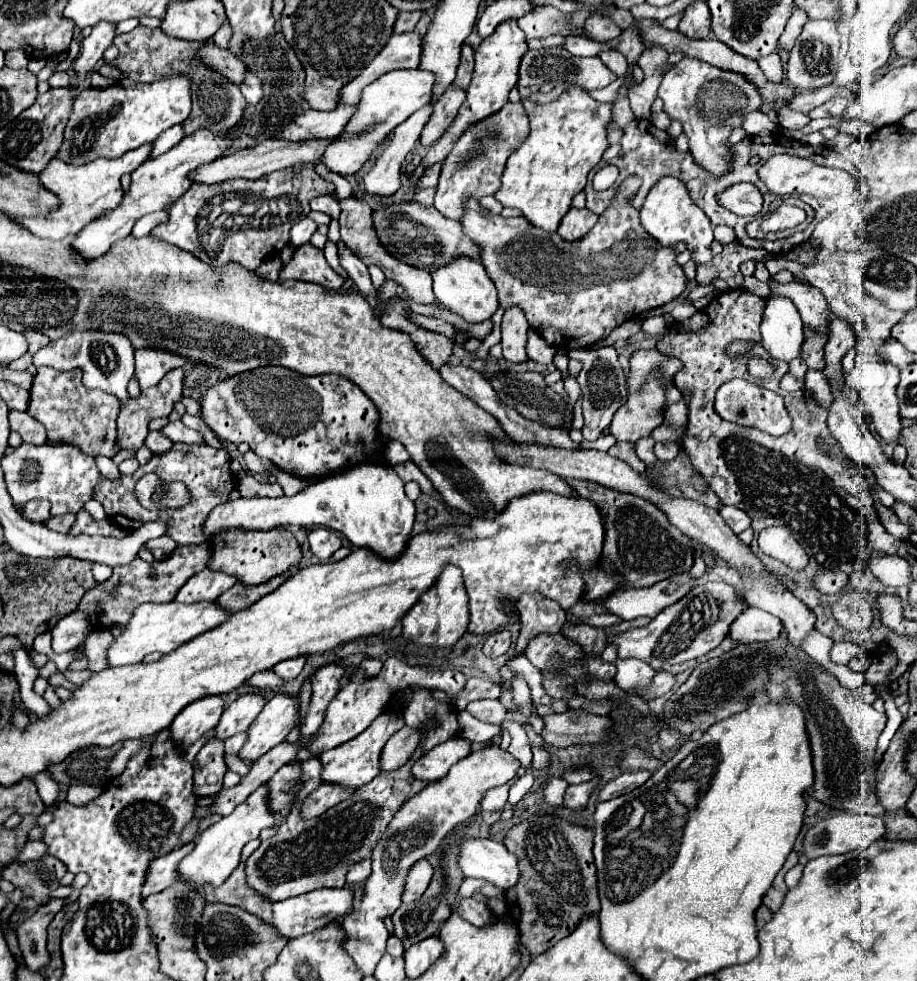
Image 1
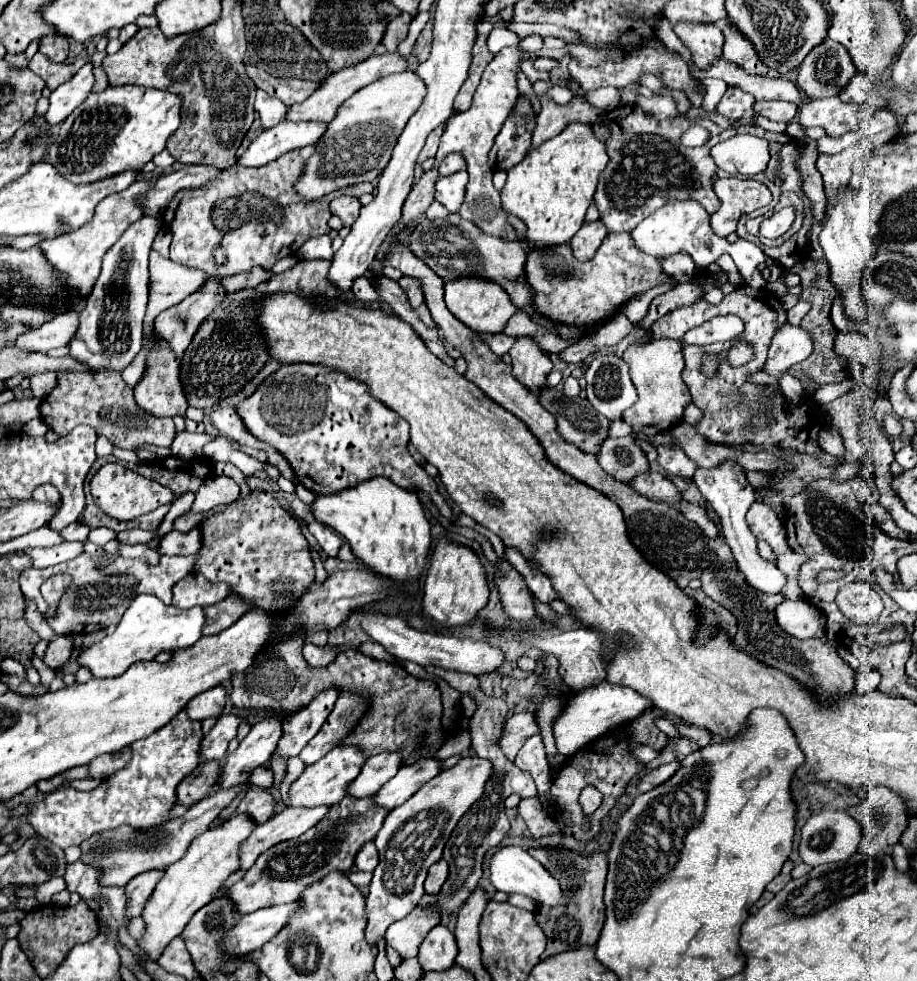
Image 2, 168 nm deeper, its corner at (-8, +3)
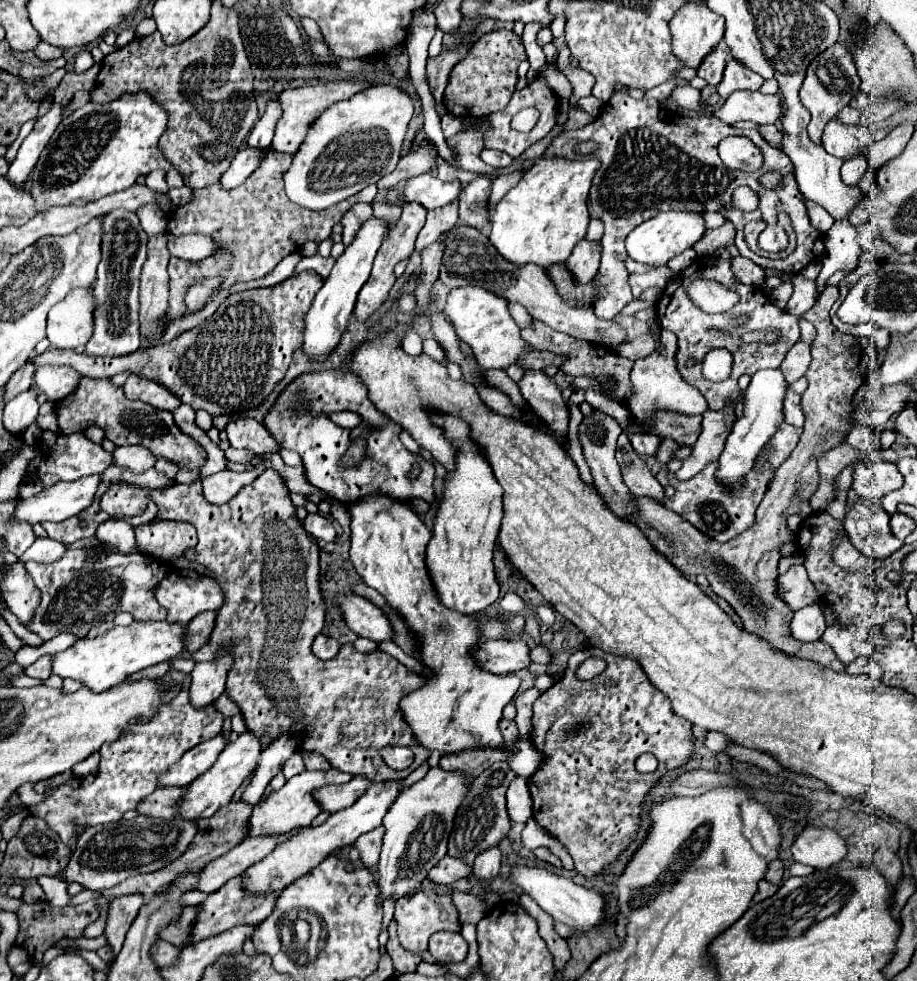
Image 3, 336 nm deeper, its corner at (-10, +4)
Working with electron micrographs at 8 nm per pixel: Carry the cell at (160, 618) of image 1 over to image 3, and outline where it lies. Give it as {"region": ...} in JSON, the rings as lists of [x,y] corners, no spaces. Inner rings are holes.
{"region":[[[133,622],[129,626],[115,626],[97,638],[81,638],[67,650],[53,656],[53,674],[73,678],[87,686],[91,692],[105,692],[121,684],[133,672],[171,660],[185,652],[183,648],[185,626],[169,622]]]}

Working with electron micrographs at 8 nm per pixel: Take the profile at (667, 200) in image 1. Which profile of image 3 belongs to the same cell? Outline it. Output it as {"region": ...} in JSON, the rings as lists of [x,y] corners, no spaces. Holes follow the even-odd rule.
{"region":[[[661,212],[655,218],[639,224],[625,240],[627,246],[627,254],[641,264],[649,264],[649,266],[665,266],[673,256],[681,254],[683,250],[691,248],[705,232],[705,222],[701,214],[693,214],[693,212]]]}

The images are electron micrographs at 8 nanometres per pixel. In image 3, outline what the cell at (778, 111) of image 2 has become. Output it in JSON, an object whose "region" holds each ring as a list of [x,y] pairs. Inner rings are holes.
{"region":[[[741,90],[733,92],[715,116],[725,124],[735,124],[739,120],[751,120],[755,124],[775,124],[781,118],[779,96],[765,96],[761,92]]]}

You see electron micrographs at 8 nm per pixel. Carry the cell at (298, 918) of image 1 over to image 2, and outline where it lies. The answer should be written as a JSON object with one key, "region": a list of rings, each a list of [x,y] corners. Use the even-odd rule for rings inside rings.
{"region":[[[291,901],[291,905],[273,905],[267,909],[257,909],[247,917],[241,917],[235,929],[231,929],[231,933],[225,937],[223,949],[231,955],[243,955],[261,949],[301,909],[301,901]]]}

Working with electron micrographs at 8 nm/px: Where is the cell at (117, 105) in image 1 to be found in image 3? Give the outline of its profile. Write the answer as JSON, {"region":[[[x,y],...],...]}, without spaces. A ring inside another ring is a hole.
{"region":[[[145,92],[133,96],[125,94],[121,100],[115,100],[111,104],[85,104],[59,124],[59,128],[55,130],[49,144],[41,152],[41,158],[33,170],[33,182],[29,192],[31,196],[35,196],[37,212],[45,212],[55,206],[71,206],[75,200],[85,202],[99,200],[117,190],[131,188],[139,176],[145,176],[157,168],[166,171],[166,181],[170,189],[184,186],[183,178],[175,166],[167,162],[161,150],[157,148],[157,142],[165,132],[165,128],[167,128],[165,110],[159,104],[155,104]]]}

